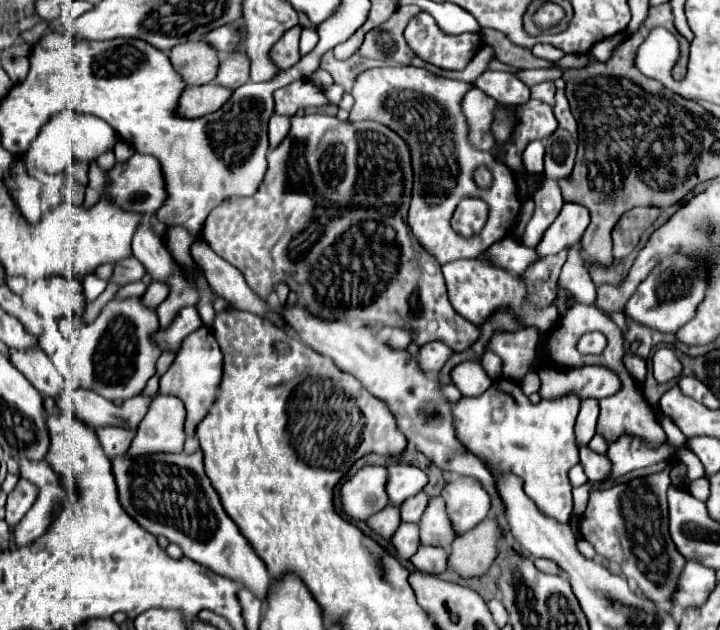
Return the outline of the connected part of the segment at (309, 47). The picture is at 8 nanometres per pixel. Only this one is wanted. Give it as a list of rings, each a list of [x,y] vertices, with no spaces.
[[[303,27],[301,29],[301,55],[307,55],[309,51],[313,51],[317,41],[319,41],[317,27]]]

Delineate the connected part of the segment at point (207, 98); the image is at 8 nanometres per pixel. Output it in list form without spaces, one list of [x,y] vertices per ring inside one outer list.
[[[207,83],[201,87],[187,87],[179,99],[179,115],[187,119],[197,119],[207,113],[213,113],[223,107],[223,103],[231,97],[233,89],[219,87],[215,83]]]

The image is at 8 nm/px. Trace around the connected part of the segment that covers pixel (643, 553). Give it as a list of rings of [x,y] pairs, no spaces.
[[[667,465],[667,469],[657,475],[651,475],[645,479],[633,479],[629,483],[621,483],[611,489],[603,489],[603,491],[593,489],[587,511],[583,513],[583,519],[581,519],[583,537],[589,543],[593,543],[597,555],[601,555],[609,563],[621,565],[621,573],[625,573],[627,579],[635,581],[637,587],[641,589],[641,593],[647,599],[651,599],[653,603],[671,601],[671,597],[677,589],[679,573],[683,571],[683,565],[687,563],[679,555],[679,551],[675,549],[675,543],[669,537],[669,513],[667,513],[667,489],[671,485],[669,469],[671,469],[671,465]]]

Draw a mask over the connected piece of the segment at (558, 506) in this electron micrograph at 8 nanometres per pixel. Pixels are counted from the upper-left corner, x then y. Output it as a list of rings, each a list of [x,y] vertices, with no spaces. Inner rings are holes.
[[[499,379],[495,381],[493,387],[489,387],[481,397],[463,397],[459,403],[453,405],[453,417],[455,417],[455,429],[457,437],[471,453],[475,453],[483,463],[487,465],[489,471],[499,469],[499,473],[515,473],[523,477],[525,481],[525,493],[541,513],[547,517],[559,521],[559,523],[569,523],[571,513],[573,513],[573,497],[571,497],[571,483],[569,483],[569,469],[579,463],[579,453],[577,453],[577,443],[575,443],[575,417],[579,409],[579,397],[577,395],[563,395],[559,399],[543,399],[539,405],[531,405],[531,401],[523,395],[517,383],[509,379]]]

